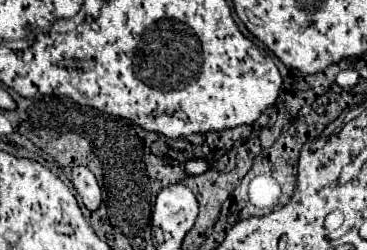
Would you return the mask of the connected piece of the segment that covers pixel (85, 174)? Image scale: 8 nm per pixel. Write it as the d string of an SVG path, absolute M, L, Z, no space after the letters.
M74 166L70 182L82 196L82 202L88 210L96 210L100 206L100 186L96 182L96 176L86 166Z

